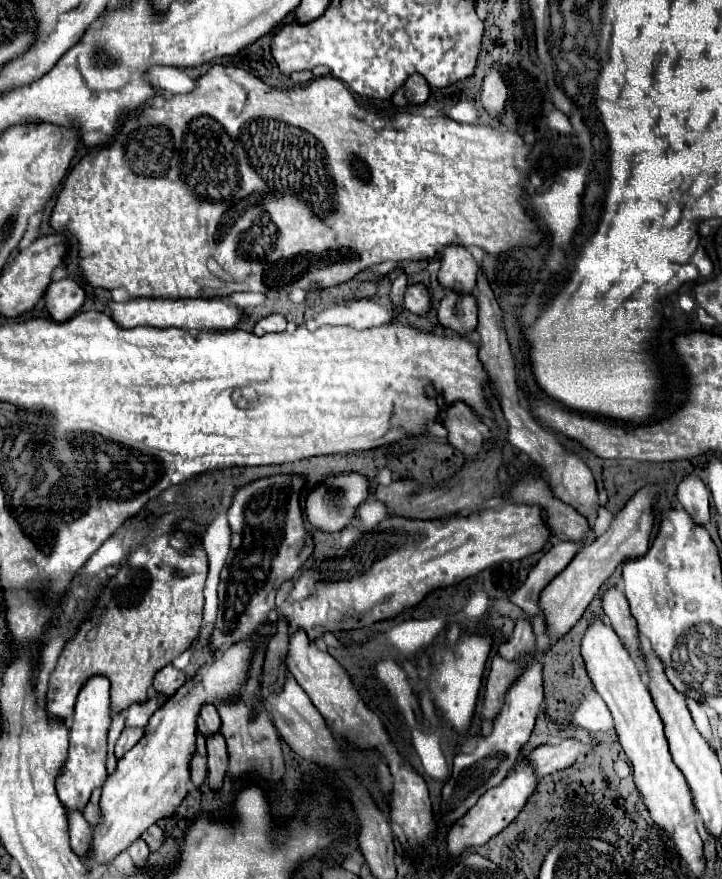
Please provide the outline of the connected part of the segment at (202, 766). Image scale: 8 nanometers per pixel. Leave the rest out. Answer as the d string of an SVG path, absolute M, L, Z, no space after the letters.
M198 732L198 740L196 740L196 752L192 756L192 784L194 786L202 786L204 778L206 778L208 766L206 766L206 740L202 740L202 734Z

